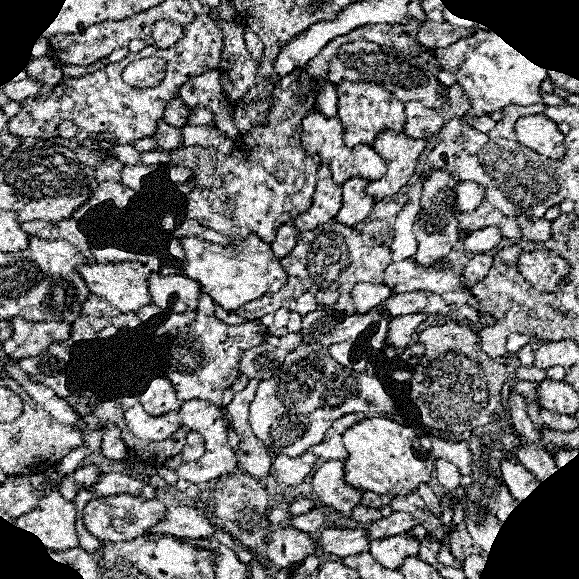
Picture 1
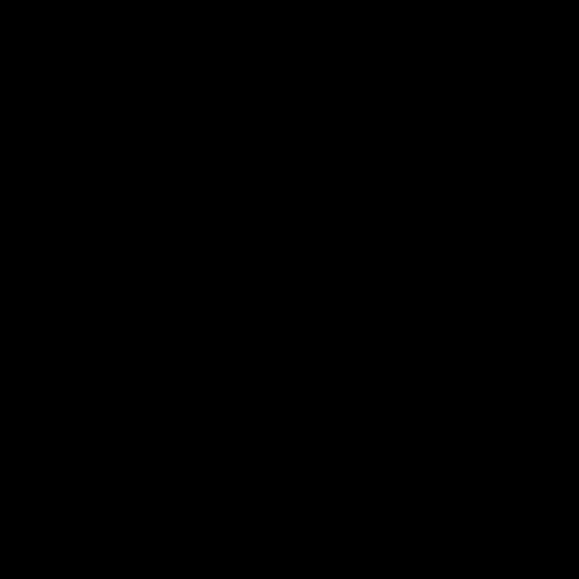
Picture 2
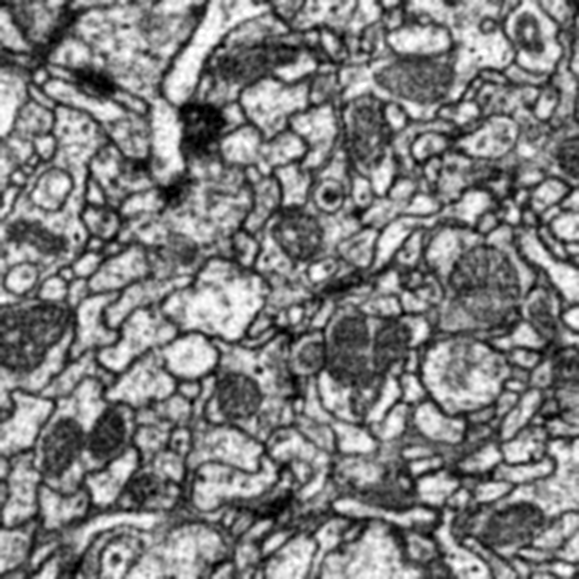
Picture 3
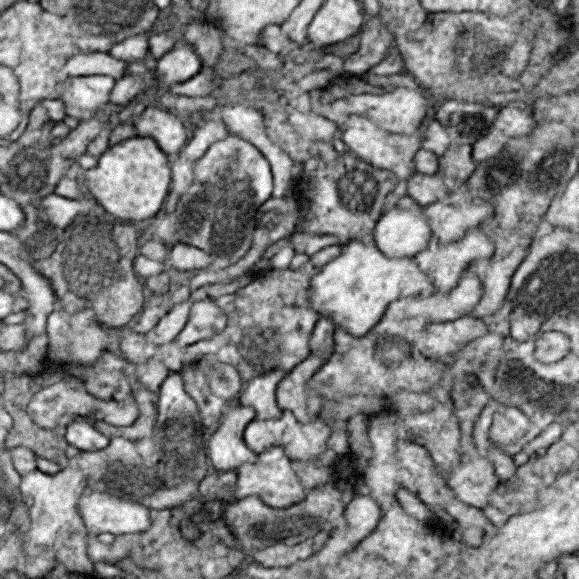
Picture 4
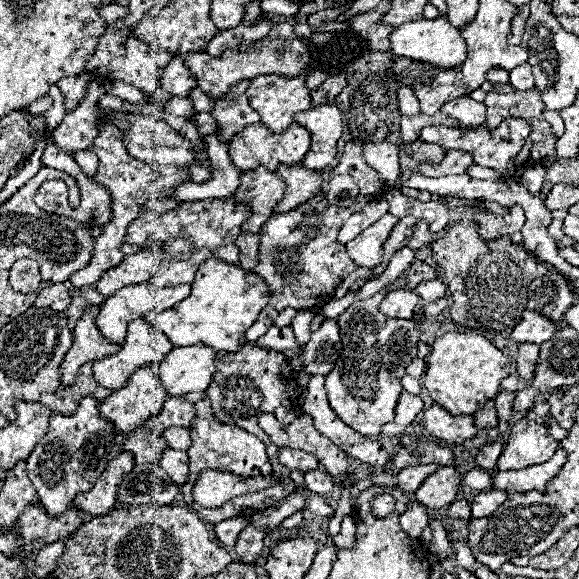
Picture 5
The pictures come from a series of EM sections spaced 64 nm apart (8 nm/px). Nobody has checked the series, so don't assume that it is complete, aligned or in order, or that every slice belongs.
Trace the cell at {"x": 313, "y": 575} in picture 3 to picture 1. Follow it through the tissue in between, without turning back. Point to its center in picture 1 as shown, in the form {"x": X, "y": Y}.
{"x": 189, "y": 522}

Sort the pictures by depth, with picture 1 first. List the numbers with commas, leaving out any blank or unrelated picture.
1, 3, 4, 5

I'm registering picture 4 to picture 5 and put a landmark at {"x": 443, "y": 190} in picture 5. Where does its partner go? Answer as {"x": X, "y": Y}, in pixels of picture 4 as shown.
{"x": 121, "y": 361}

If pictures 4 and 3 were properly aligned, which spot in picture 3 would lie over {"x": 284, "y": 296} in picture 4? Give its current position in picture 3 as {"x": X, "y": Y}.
{"x": 286, "y": 284}

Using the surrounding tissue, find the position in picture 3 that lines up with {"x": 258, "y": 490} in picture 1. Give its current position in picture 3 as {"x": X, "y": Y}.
{"x": 372, "y": 460}

